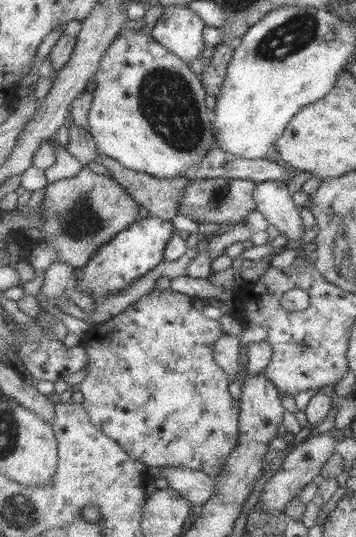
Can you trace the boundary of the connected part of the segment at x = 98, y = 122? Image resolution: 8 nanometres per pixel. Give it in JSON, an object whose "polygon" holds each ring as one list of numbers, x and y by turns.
{"polygon":[[127,25,103,55,92,91,94,101,89,111,89,133,100,153,121,162,129,170,144,172,161,180,185,177,189,168,203,162,205,156,217,147,213,113,205,104,208,93,204,83,182,58,157,42,152,33,144,34]]}

